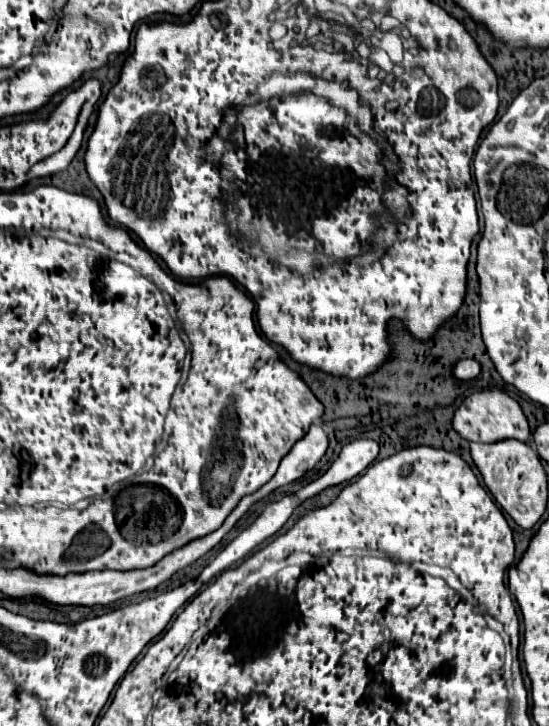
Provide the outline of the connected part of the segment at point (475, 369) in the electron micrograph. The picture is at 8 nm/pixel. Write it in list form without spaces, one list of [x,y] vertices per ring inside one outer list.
[[[459,360],[453,368],[453,376],[457,380],[471,380],[481,372],[481,366],[475,360]]]

